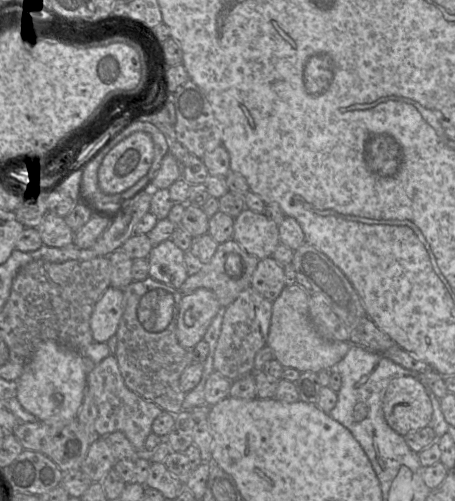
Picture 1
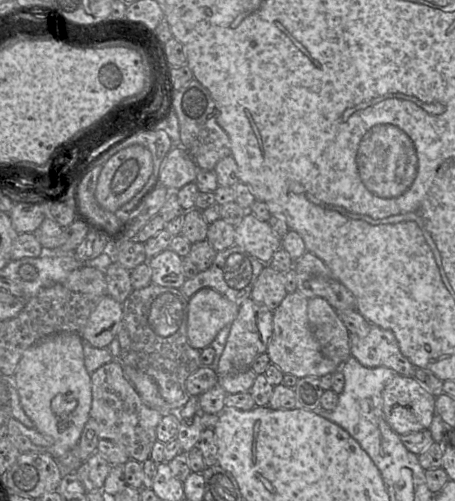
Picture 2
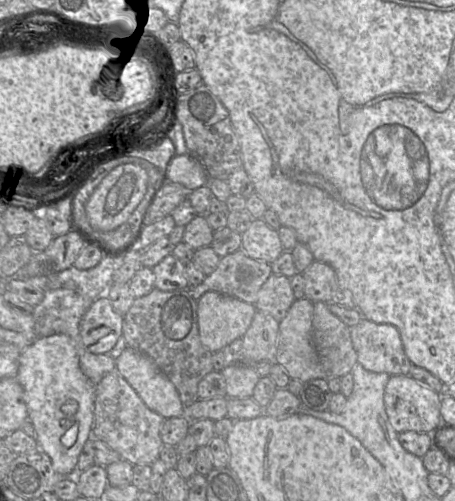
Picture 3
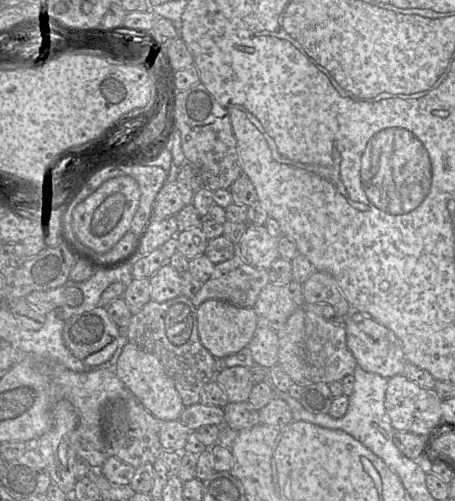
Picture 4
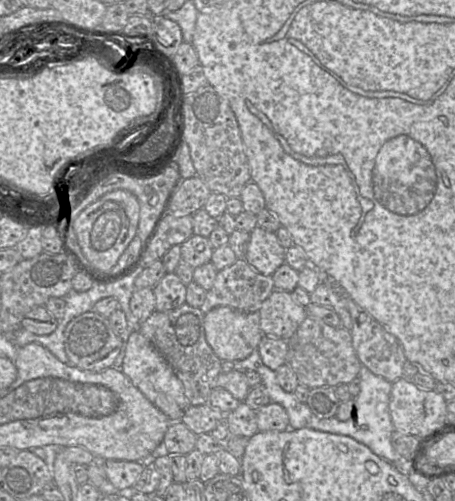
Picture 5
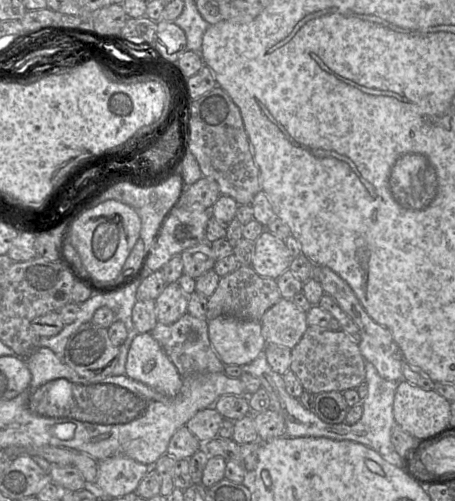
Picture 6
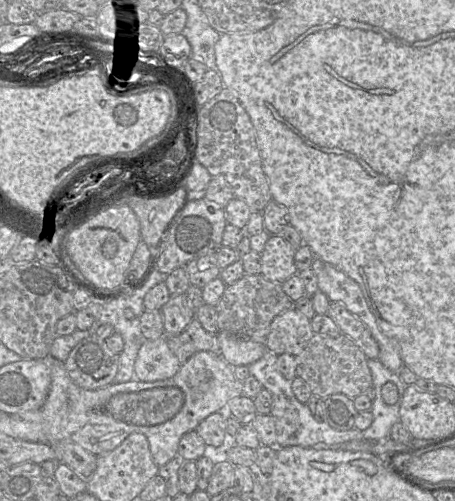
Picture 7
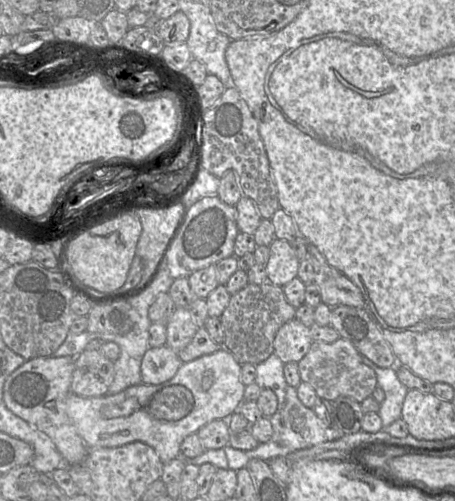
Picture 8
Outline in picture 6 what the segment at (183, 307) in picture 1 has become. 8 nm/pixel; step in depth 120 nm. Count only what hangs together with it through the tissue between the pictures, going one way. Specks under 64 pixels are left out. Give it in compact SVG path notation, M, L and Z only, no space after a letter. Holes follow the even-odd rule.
M232 316L209 320L208 336L214 351L225 365L249 364L267 345L260 321Z

